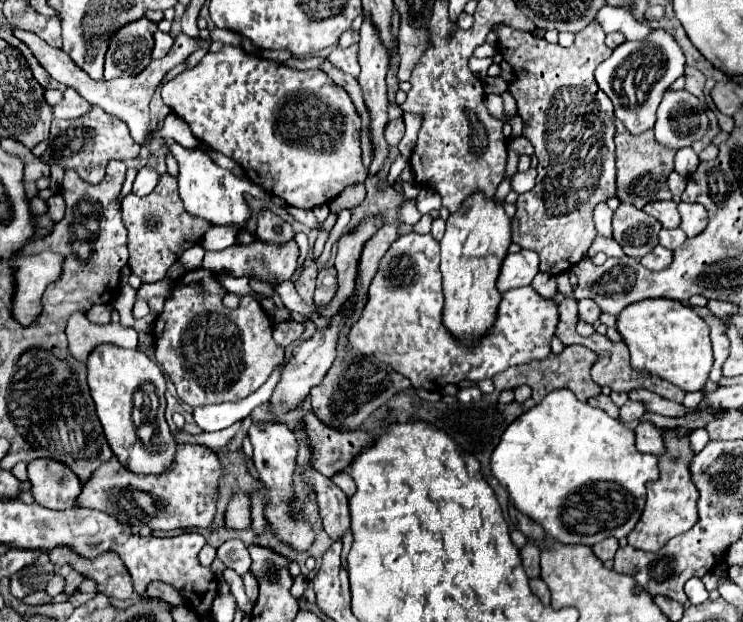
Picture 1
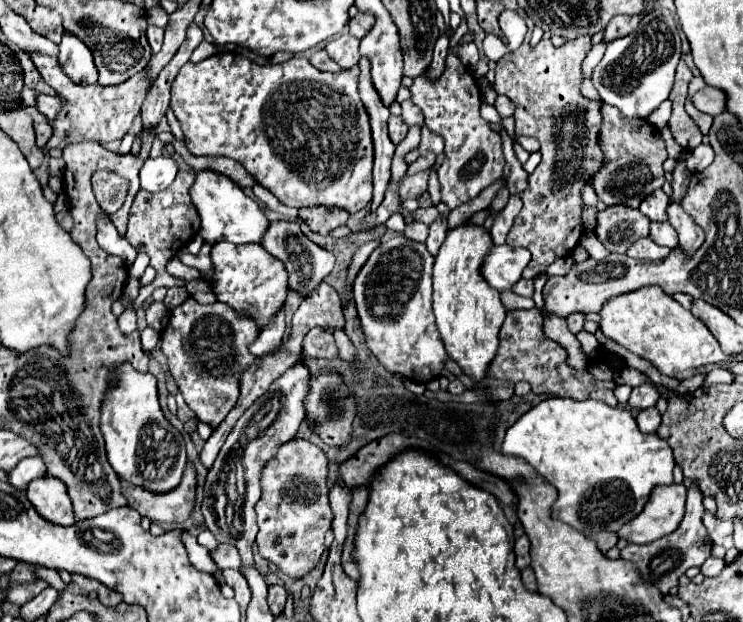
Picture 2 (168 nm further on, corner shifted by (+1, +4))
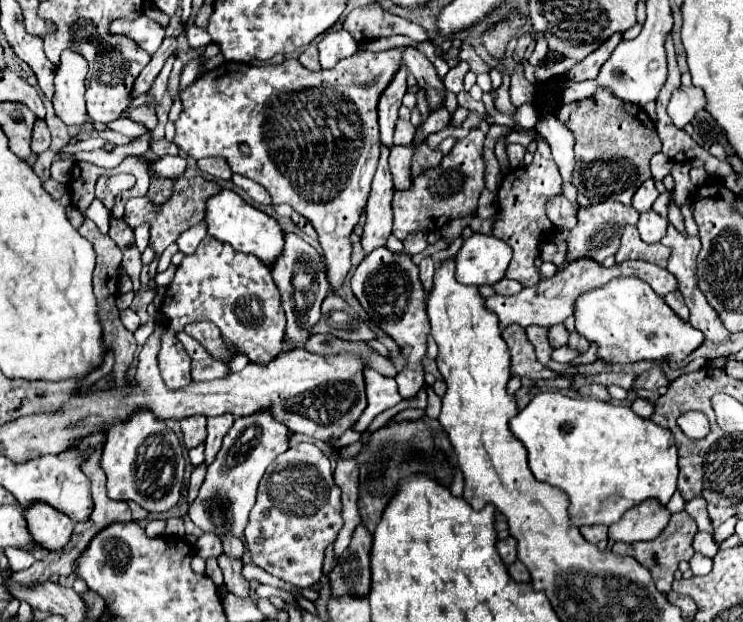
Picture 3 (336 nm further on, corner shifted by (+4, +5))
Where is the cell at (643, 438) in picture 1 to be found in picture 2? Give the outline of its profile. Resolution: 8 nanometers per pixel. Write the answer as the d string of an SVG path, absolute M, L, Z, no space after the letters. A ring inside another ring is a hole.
M646 408L638 414L636 422L644 434L656 434L656 430L660 426L660 412L656 408Z

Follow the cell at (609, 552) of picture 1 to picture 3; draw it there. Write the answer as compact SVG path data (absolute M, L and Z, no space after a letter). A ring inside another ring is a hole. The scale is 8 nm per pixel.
M585 525L585 527L581 527L581 535L589 543L599 543L599 541L607 539L607 527L605 525Z

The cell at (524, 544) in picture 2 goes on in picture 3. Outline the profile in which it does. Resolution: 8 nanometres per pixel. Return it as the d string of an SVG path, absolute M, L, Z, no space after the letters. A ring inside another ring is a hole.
M507 537L503 541L497 541L497 553L499 553L499 557L501 557L501 561L505 565L511 565L517 559L517 543L515 543L515 539Z

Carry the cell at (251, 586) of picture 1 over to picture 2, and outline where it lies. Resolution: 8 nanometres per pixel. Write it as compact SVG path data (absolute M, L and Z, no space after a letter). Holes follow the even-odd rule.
M298 360L294 362L294 366L290 366L290 370L286 370L280 378L272 382L270 390L266 390L266 394L258 398L258 402L254 402L242 414L242 418L236 422L234 430L230 432L216 462L208 472L204 504L202 504L206 526L218 542L228 542L238 548L242 564L246 568L254 568L252 544L258 534L254 504L260 498L260 470L276 454L274 450L282 442L288 442L290 438L296 436L298 426L306 416L304 400L308 390L310 390L310 368L308 364L302 364L302 360Z

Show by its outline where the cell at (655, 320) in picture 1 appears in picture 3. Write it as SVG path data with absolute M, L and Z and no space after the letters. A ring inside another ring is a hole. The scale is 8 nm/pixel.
M619 277L609 281L599 289L591 289L575 301L575 329L587 341L597 343L597 359L605 363L635 363L635 361L663 361L671 357L673 361L683 361L689 353L693 353L703 343L703 333L693 329L689 323L681 321L673 309L645 283L635 277Z

